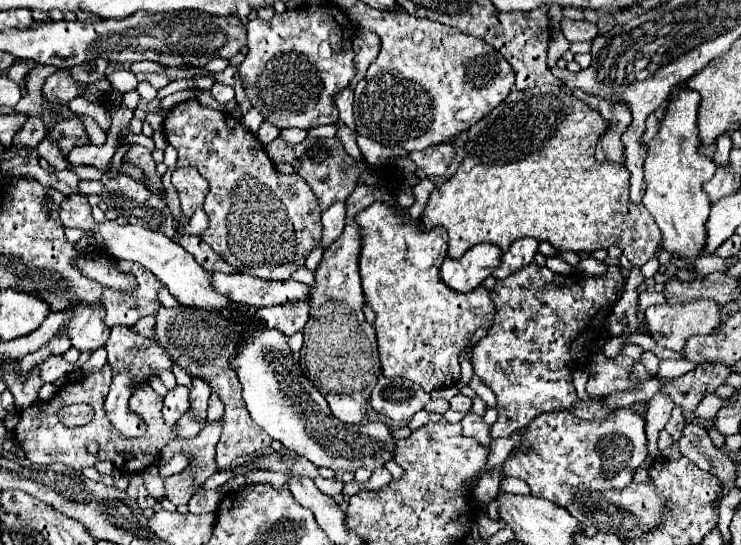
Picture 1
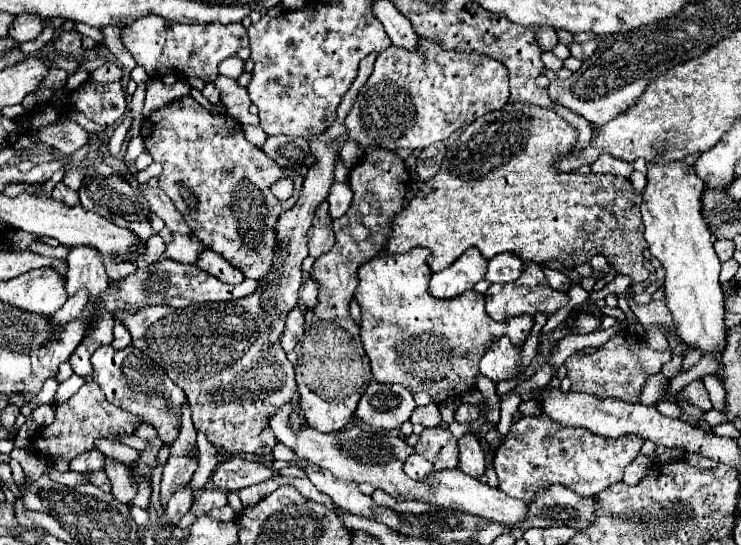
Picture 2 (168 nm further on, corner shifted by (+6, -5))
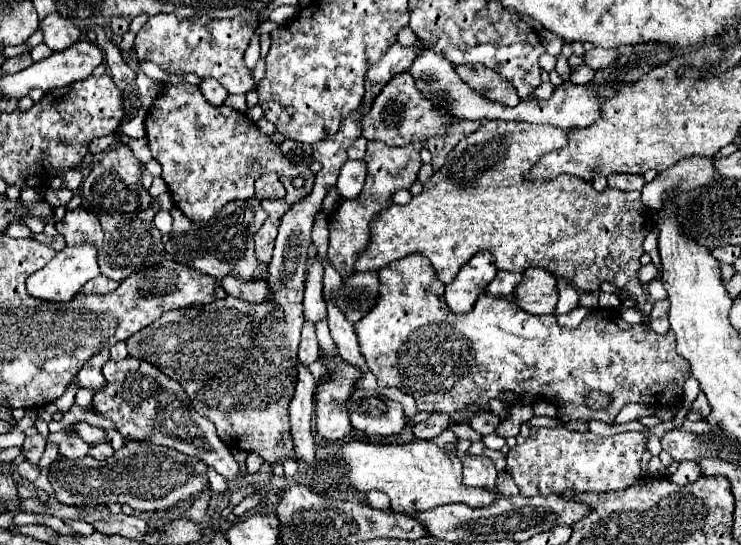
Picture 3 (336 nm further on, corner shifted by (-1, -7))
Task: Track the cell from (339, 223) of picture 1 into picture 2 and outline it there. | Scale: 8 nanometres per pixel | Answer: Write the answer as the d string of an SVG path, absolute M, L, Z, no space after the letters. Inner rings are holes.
M335 180L327 196L327 202L331 206L331 218L339 218L341 214L345 214L351 206L351 198L353 198L353 192L349 190L349 184Z

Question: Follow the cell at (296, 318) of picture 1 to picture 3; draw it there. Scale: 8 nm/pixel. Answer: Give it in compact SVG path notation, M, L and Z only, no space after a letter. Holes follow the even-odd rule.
M306 322L302 328L298 360L302 364L310 364L310 362L316 362L318 358L320 358L320 348L318 348L318 340L316 340L316 328L312 322Z

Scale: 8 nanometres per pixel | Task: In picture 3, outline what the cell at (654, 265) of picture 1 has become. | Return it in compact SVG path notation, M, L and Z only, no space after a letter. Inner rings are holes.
M576 306L572 312L564 314L564 316L558 316L558 324L564 326L564 328L578 328L578 324L584 320L584 316L588 314L589 310L584 306Z

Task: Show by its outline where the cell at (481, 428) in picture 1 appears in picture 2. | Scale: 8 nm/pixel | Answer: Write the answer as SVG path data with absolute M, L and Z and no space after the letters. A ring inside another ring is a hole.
M467 434L459 440L459 470L471 478L485 474L485 450L477 442L475 434Z

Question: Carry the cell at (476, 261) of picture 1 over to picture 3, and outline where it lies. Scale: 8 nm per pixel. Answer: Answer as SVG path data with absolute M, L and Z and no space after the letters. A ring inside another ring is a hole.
M478 252L472 256L468 264L456 274L456 278L446 286L444 300L448 308L456 314L464 314L472 308L478 294L486 290L486 286L496 276L494 258L490 252Z

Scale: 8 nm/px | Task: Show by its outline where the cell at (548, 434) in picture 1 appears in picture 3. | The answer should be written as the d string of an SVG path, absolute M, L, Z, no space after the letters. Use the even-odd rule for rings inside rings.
M530 428L530 436L524 444L516 444L506 454L506 472L512 476L514 484L520 488L522 496L552 494L552 492L612 492L624 490L640 478L640 458L646 452L646 436L642 432L622 432L616 436L600 438L586 432L572 432L568 428Z

